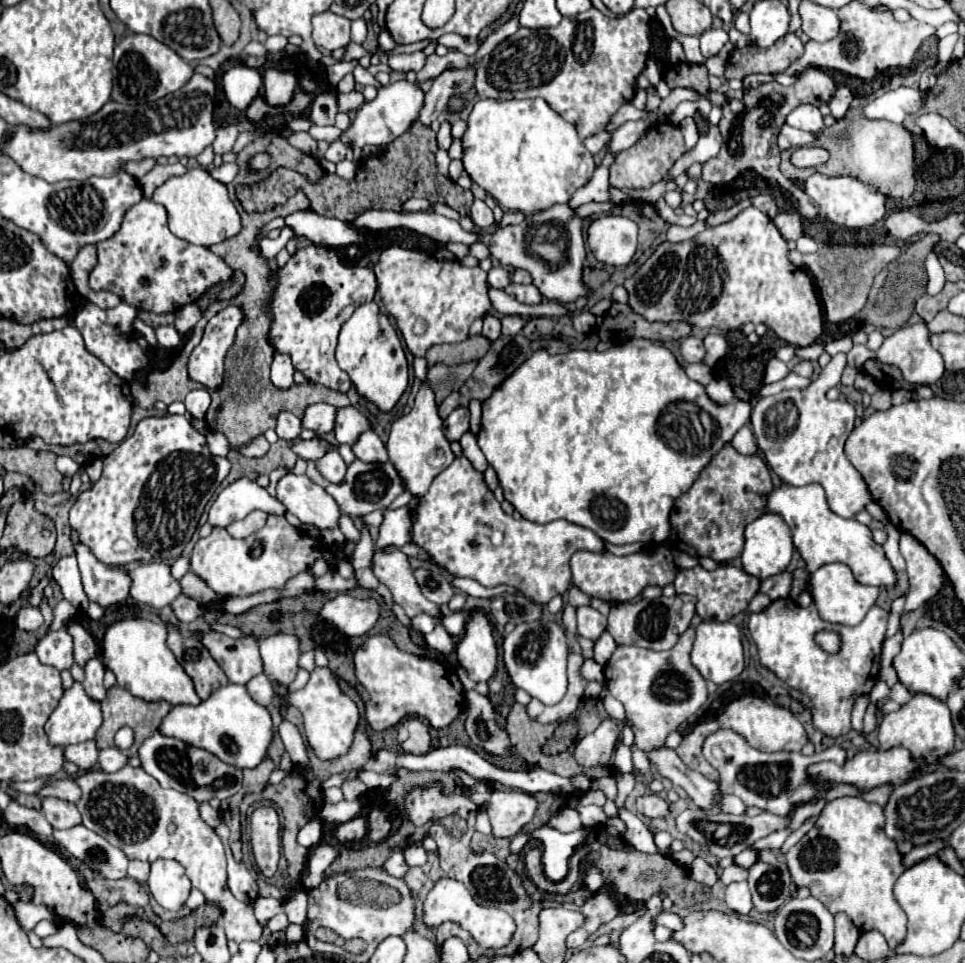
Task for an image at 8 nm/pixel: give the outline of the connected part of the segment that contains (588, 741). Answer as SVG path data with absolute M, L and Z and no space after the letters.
M605 719L591 735L575 745L575 759L581 767L607 765L619 739L619 727L613 719Z

